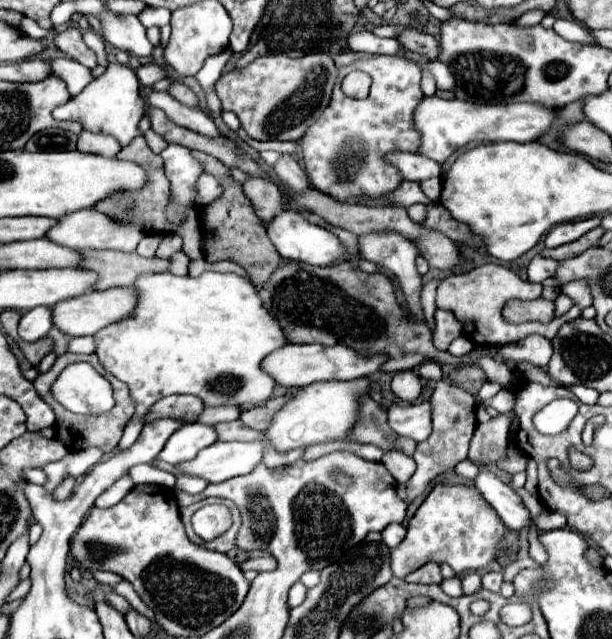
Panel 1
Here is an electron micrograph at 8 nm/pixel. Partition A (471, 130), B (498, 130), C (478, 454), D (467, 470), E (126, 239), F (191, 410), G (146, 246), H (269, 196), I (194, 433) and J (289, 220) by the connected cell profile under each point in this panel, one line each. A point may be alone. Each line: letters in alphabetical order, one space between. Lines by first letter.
A B
C
D
E
F
G
H
I
J

